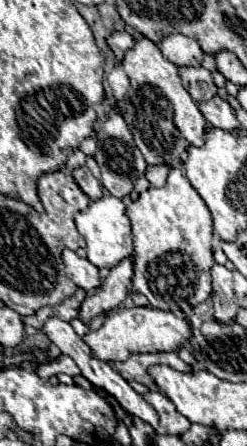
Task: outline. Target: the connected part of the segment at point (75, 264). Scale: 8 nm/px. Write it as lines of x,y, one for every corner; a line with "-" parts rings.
65,249
63,251
63,263
65,263
65,271
67,271
67,277
81,289
85,291
93,291
97,287
101,287
101,275
99,275
99,269
89,263
87,259
81,259
75,255
75,251
69,251

